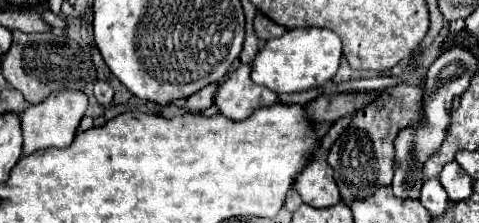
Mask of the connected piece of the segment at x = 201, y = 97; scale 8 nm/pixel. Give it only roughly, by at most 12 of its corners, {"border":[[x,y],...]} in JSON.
{"border":[[218,85],[196,91],[188,99],[172,101],[190,113],[200,113],[214,105]]}

